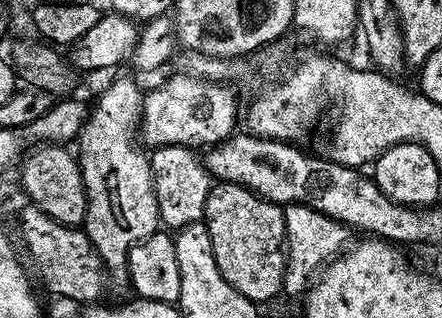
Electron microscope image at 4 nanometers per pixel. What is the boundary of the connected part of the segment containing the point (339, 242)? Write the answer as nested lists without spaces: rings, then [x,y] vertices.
[[[305,205],[287,206],[284,211],[284,222],[286,223],[286,260],[283,292],[296,297],[299,293],[300,296],[307,294],[314,278],[324,266],[345,252],[349,244],[350,229],[341,221],[330,219]]]

